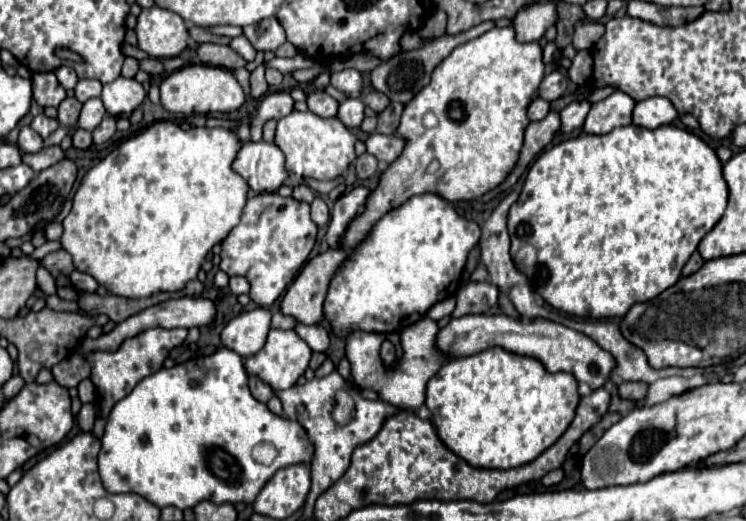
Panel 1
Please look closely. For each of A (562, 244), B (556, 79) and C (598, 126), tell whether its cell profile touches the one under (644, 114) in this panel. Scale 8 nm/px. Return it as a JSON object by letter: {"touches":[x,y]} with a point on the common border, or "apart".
{"A":{"touches":[648,127]},"B":"apart","C":{"touches":[632,111]}}

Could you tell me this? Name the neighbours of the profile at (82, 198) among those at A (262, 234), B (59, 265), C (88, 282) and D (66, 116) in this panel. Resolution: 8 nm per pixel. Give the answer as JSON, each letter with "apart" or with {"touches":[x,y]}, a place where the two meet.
{"A":{"touches":[237,223]},"B":{"touches":[72,258]},"C":{"touches":[90,275]},"D":"apart"}

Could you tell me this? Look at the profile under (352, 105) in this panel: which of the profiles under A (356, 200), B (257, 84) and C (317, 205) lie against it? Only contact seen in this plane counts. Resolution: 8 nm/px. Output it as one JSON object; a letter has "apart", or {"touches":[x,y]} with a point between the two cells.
{"A":"apart","B":"apart","C":"apart"}

